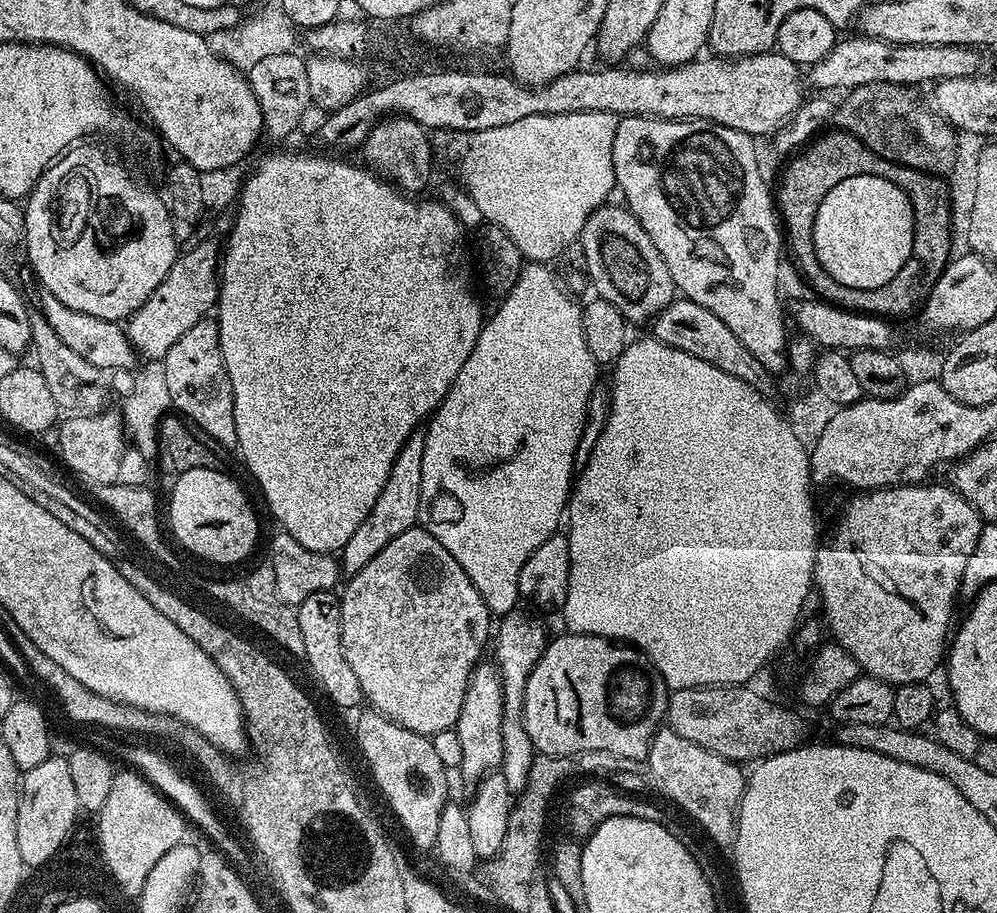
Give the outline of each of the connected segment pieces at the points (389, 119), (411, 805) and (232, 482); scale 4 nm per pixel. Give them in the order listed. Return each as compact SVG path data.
M389 114L372 127L362 145L363 163L381 180L396 185L405 194L420 194L425 191L434 171L434 149L429 129L423 128L409 116Z
M370 710L361 720L357 739L364 746L377 779L389 796L387 807L400 819L405 834L418 847L431 849L438 838L438 818L442 818L442 810L450 802L450 772L438 758L431 739L398 726L375 710Z
M203 468L202 470L186 470L182 475L175 477L174 483L176 484L172 488L172 497L168 500L168 522L166 518L166 524L172 527L172 532L176 535L176 540L185 548L188 552L193 552L200 560L209 560L212 564L236 564L239 560L244 560L252 551L256 548L256 539L260 536L260 524L256 521L256 512L252 509L252 504L248 501L246 493L240 489L240 484L232 476L227 476L227 471L224 470L210 470L209 468Z

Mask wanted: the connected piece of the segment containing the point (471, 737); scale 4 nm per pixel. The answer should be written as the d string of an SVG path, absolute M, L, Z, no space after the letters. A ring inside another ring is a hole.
M481 662L472 671L468 679L466 698L458 714L455 731L459 745L462 746L462 760L458 775L464 780L480 780L487 772L492 772L480 784L480 793L476 804L467 805L470 822L470 839L474 845L474 854L479 857L497 855L506 841L506 832L510 822L514 803L514 793L506 786L503 772L497 770L502 762L502 718L504 717L504 695L500 671L492 662Z

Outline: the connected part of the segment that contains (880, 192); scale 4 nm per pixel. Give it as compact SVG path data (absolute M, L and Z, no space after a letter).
M853 175L838 181L818 206L813 224L814 254L818 262L842 286L874 290L886 286L902 266L913 259L916 215L901 185L887 175Z

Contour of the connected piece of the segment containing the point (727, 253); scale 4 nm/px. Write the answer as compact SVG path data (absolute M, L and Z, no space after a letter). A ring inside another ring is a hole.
M621 116L615 121L612 134L612 161L614 162L614 174L618 192L624 195L623 203L628 211L633 212L646 234L650 234L650 242L658 246L658 254L662 254L662 262L666 262L666 270L670 270L670 278L677 289L687 299L698 302L698 306L706 306L710 314L722 318L726 326L730 326L731 332L741 341L762 366L773 374L785 371L788 365L789 336L786 336L784 316L786 320L786 308L780 305L780 292L776 289L776 275L780 272L780 248L782 252L782 228L778 223L778 212L774 207L774 196L770 191L770 184L764 181L760 173L760 164L756 161L756 148L753 137L747 136L733 128L727 128L721 124L712 124L708 120L661 120L659 116Z

